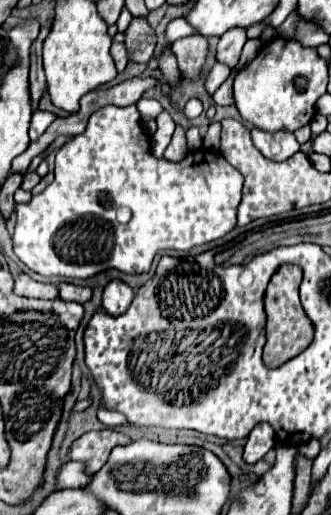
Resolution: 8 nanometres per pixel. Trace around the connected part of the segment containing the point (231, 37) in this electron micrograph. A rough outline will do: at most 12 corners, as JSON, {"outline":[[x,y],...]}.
{"outline":[[228,30],[218,44],[218,62],[234,68],[246,30]]}

